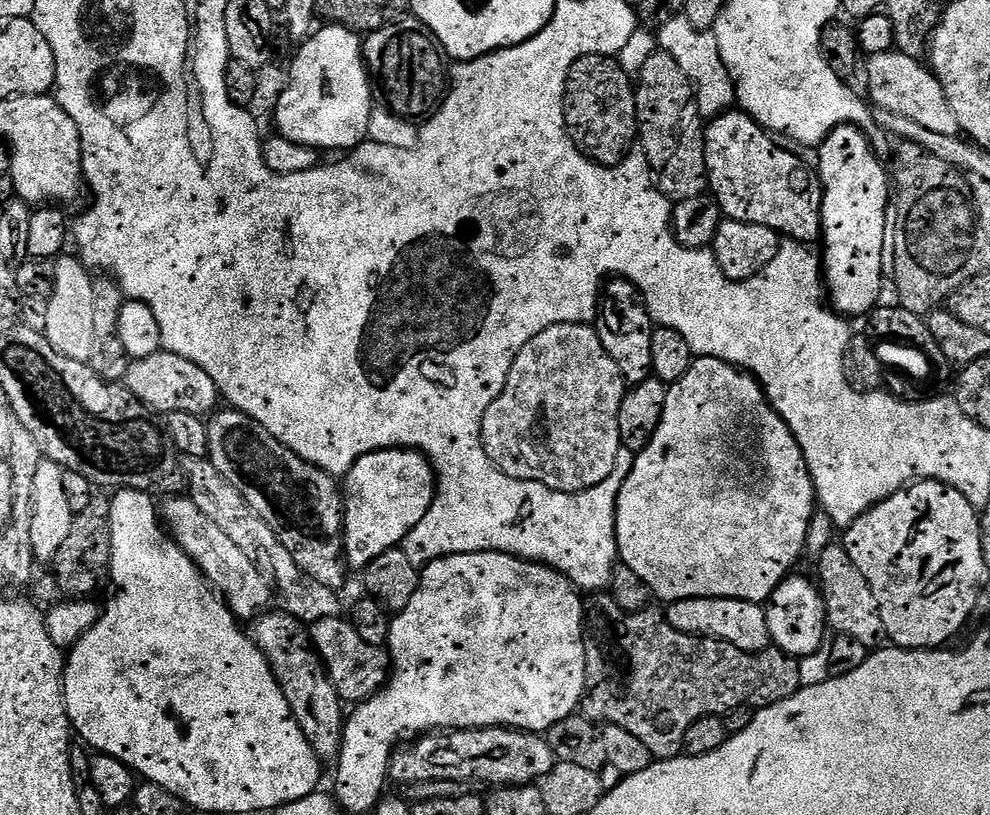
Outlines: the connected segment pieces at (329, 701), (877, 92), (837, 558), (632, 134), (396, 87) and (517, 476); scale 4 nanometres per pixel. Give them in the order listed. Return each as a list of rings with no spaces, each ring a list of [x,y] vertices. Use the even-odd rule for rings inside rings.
[[[283,610],[272,611],[265,611],[251,621],[251,638],[258,650],[262,650],[262,654],[268,659],[268,665],[272,667],[282,694],[286,694],[286,702],[298,726],[304,731],[306,742],[321,761],[335,761],[340,755],[340,743],[344,737],[345,705],[336,692],[336,687],[332,685],[332,679],[328,677],[320,655],[312,646],[306,624]]]
[[[895,50],[869,56],[866,63],[868,63],[869,92],[867,95],[870,100],[872,95],[871,103],[877,109],[910,118],[912,122],[918,122],[918,126],[934,130],[934,134],[961,135],[958,118],[954,118],[954,110],[950,110],[950,102],[942,90],[942,82],[931,67],[924,65],[923,68],[917,57],[907,56]]]
[[[839,543],[828,545],[825,552],[818,557],[820,563],[820,580],[818,587],[824,597],[824,609],[828,612],[828,623],[842,636],[858,638],[862,646],[875,650],[888,640],[886,626],[882,626],[882,618],[876,607],[876,599],[866,582],[862,578],[862,570],[850,562],[850,554]]]
[[[586,56],[574,62],[574,66],[568,72],[568,81],[564,91],[564,117],[570,138],[583,156],[587,156],[596,164],[605,166],[622,163],[624,157],[633,151],[637,143],[638,125],[634,80],[629,73],[625,72],[619,59],[610,56]]]
[[[401,18],[377,32],[367,33],[362,51],[371,79],[379,95],[384,95],[383,107],[389,112],[405,118],[424,118],[440,107],[446,95],[445,57],[421,20]]]
[[[592,324],[550,326],[546,330],[542,330],[542,334],[530,338],[530,342],[526,342],[526,346],[522,346],[522,350],[510,366],[510,374],[506,378],[506,386],[502,390],[502,394],[498,394],[498,398],[486,410],[486,414],[482,418],[482,442],[486,454],[498,470],[502,470],[515,480],[538,482],[555,492],[585,492],[590,490],[594,486],[598,486],[598,482],[606,482],[606,478],[610,478],[610,474],[616,469],[616,463],[622,451],[620,407],[624,401],[625,391],[624,375],[618,370],[614,358],[610,358],[610,354],[606,354],[606,346],[602,346],[599,331]]]

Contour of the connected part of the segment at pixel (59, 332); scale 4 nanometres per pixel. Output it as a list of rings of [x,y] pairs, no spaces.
[[[61,254],[54,260],[54,279],[52,294],[47,297],[49,309],[44,335],[58,354],[88,362],[94,356],[94,276],[83,260],[68,255]]]

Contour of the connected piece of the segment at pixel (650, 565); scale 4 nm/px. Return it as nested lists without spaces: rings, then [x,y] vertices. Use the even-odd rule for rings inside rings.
[[[702,356],[693,359],[686,374],[668,388],[664,409],[658,426],[652,431],[647,446],[635,453],[632,468],[624,479],[622,490],[616,503],[616,550],[619,563],[625,564],[651,590],[653,597],[661,596],[664,602],[685,600],[686,598],[730,598],[763,605],[774,594],[774,590],[793,571],[792,568],[805,555],[808,547],[810,522],[818,511],[816,487],[812,485],[812,475],[806,458],[794,438],[794,434],[783,418],[772,409],[764,389],[755,376],[742,368],[722,362],[718,358]]]

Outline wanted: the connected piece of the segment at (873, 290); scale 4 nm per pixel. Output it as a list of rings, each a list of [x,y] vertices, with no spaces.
[[[852,124],[838,126],[818,146],[820,186],[824,189],[824,205],[820,211],[822,221],[822,272],[826,277],[826,292],[830,304],[839,315],[867,317],[881,303],[880,291],[886,276],[886,237],[890,232],[890,172],[882,165],[881,157],[872,149],[864,133]]]

